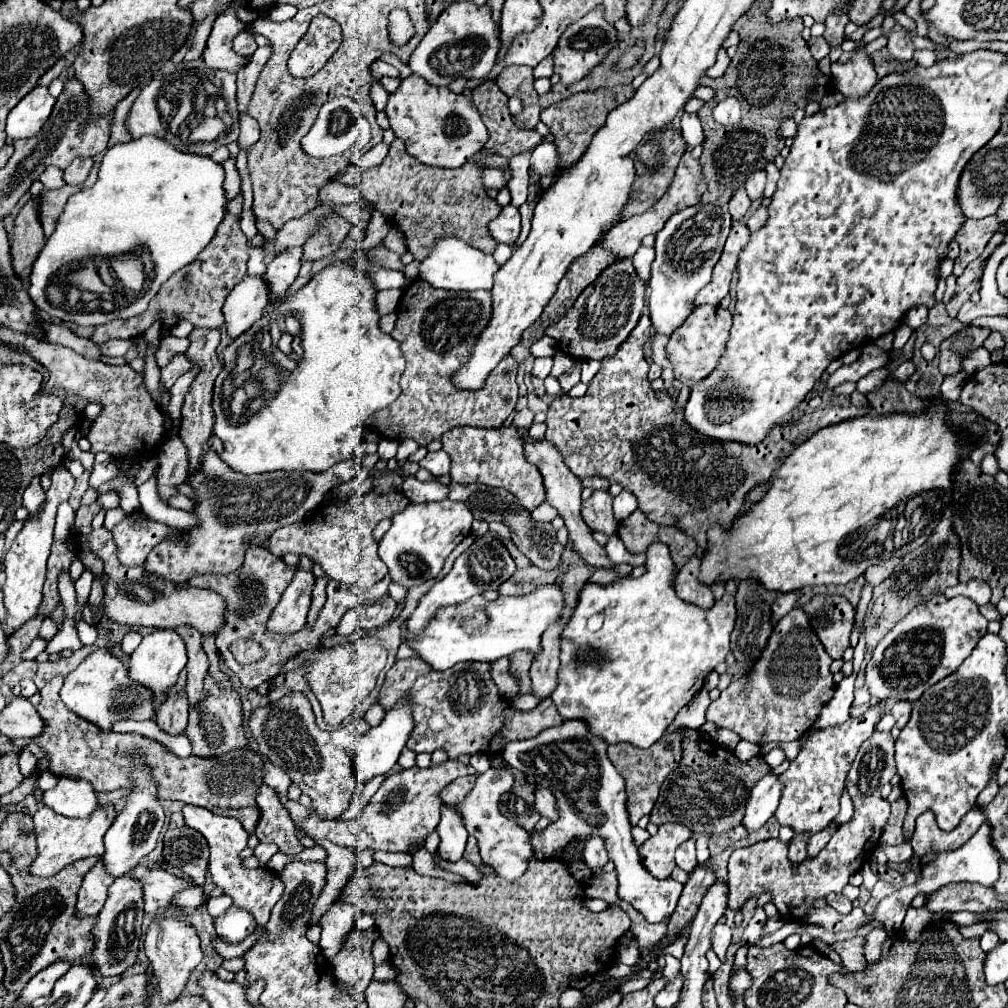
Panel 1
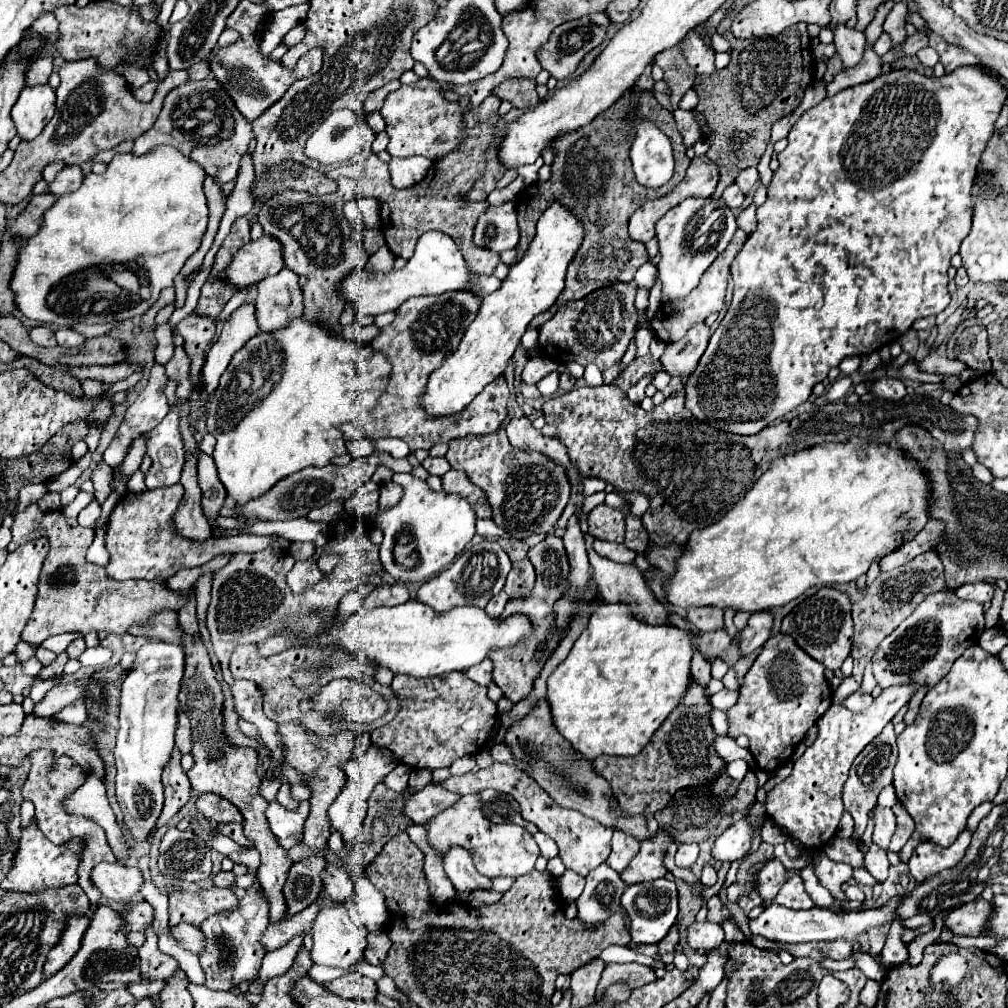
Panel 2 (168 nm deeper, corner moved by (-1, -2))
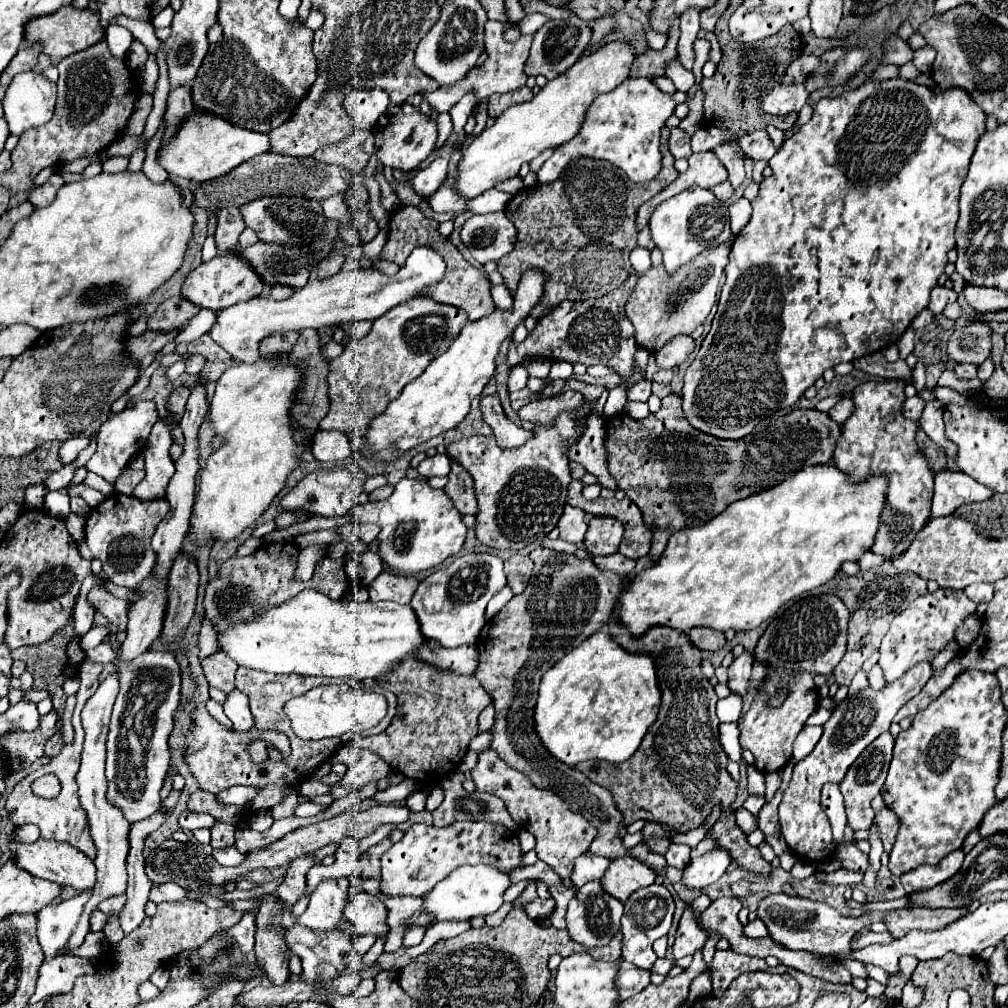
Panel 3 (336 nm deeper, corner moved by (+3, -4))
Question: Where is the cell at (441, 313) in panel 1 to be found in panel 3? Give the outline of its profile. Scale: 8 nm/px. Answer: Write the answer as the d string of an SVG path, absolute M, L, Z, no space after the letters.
M413 297L409 301L403 301L393 309L389 309L389 313L375 319L371 331L365 337L357 341L349 341L343 353L329 361L329 375L327 375L329 413L321 421L321 429L335 429L343 433L363 435L373 415L383 413L387 403L399 397L401 389L409 381L417 379L435 357L445 353L445 349L449 349L449 345L457 339L465 323L467 323L467 317L465 313L461 313L461 309L453 309L451 305L441 305L429 297Z

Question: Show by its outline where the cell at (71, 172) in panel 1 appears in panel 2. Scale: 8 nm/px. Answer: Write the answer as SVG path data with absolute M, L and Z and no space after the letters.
M65 165L65 167L57 173L55 181L49 185L49 191L51 191L53 195L57 195L57 197L61 197L61 195L65 195L65 193L71 193L71 191L75 191L75 189L81 187L83 177L85 177L85 175L83 175L83 171L81 171L79 165Z

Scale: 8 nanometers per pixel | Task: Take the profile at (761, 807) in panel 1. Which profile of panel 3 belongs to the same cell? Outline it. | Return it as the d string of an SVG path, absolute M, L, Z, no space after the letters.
M713 849L707 855L693 859L683 871L683 885L687 889L705 889L715 883L729 867L729 853L721 853L721 849Z

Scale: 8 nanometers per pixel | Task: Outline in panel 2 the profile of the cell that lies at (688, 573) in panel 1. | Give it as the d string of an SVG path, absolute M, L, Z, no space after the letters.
M689 607L687 619L699 631L715 631L723 627L723 609L721 607Z

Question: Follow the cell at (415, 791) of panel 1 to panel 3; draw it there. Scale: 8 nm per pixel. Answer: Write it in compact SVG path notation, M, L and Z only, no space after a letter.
M493 749L481 751L477 765L471 769L471 777L477 785L477 791L493 793L499 799L503 799L513 821L535 837L537 857L547 865L551 865L559 877L569 877L573 871L573 861L581 853L589 851L589 845L597 835L597 831L589 825L589 821L581 813L573 813L569 809L569 803L555 791L535 787L527 775L509 767Z

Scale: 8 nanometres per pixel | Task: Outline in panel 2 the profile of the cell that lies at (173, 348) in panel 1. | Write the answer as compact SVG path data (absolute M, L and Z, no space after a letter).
M183 346L175 347L173 359L165 365L165 370L169 379L177 381L175 395L179 399L187 399L191 391L191 383L189 383L189 359L185 355Z

